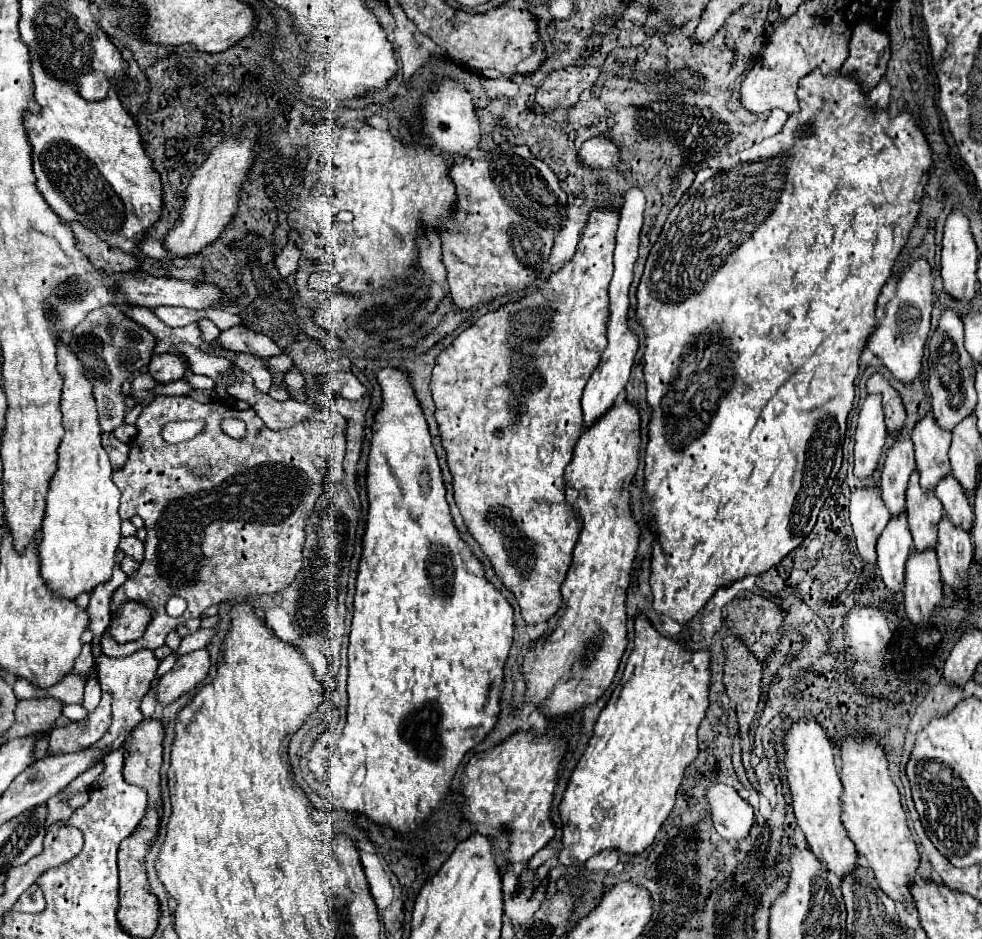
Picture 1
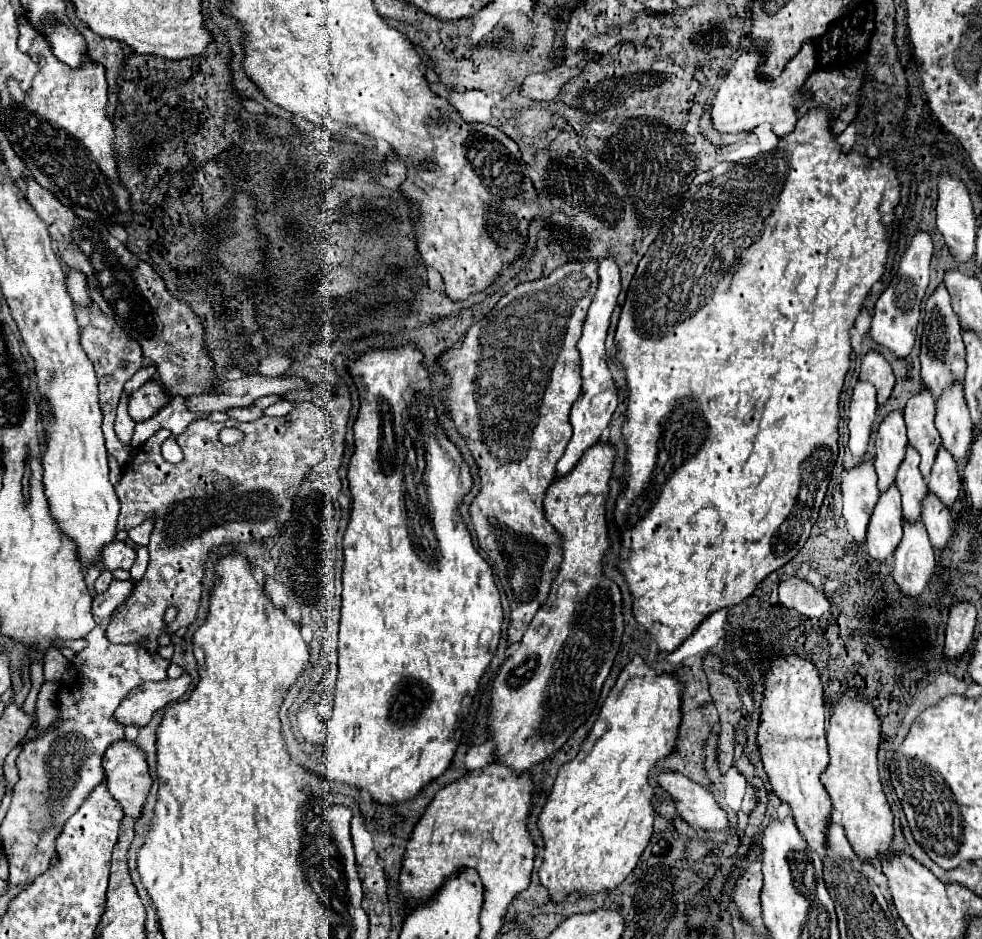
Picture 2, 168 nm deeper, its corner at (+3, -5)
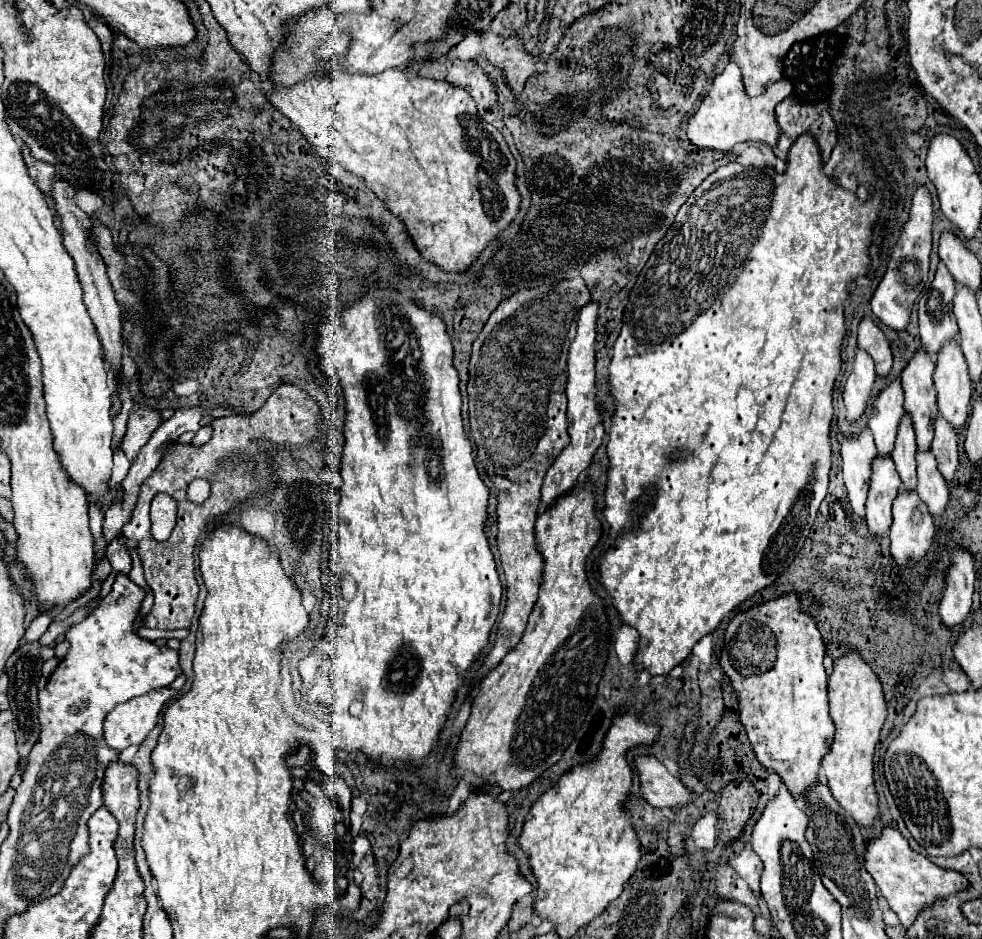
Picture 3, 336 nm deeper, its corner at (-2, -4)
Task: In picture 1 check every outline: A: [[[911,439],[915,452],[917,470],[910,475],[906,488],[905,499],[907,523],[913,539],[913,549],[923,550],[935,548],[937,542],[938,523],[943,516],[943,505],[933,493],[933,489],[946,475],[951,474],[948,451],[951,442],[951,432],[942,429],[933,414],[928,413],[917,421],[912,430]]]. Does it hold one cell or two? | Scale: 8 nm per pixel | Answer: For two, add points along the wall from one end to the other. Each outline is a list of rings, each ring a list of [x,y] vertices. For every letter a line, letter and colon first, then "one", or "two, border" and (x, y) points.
A: two, border (918, 470), (919, 484), (925, 489), (932, 490)

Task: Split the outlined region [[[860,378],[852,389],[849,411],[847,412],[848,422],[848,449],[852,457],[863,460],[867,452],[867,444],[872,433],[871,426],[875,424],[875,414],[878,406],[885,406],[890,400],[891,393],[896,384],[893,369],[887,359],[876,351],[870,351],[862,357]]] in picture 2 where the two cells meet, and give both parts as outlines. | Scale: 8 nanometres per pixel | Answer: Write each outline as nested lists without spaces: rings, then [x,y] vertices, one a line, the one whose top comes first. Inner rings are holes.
[[[870,351],[862,357],[860,367],[860,379],[874,386],[878,406],[885,406],[896,384],[893,369],[887,359],[876,351]]]
[[[859,378],[852,389],[850,401],[847,412],[848,449],[851,450],[852,457],[863,460],[878,409],[876,389],[870,382],[863,382]]]

